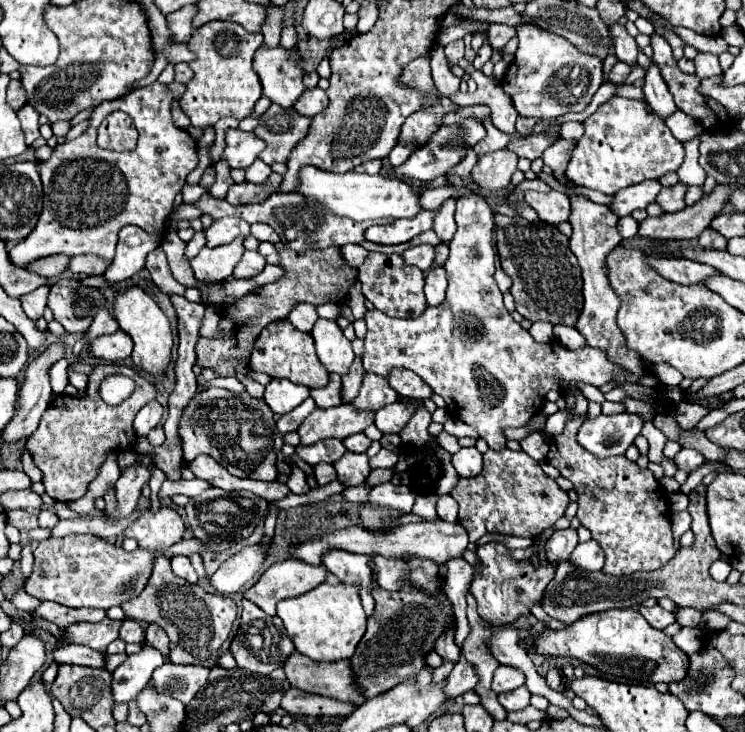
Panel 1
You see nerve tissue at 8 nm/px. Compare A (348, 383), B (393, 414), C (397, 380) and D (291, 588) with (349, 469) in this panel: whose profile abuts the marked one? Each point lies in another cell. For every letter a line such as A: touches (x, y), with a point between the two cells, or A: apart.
A: apart
B: apart
C: apart
D: apart

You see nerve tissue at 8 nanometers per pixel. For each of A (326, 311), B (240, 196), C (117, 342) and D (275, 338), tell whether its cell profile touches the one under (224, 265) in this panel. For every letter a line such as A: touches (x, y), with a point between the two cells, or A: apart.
A: apart
B: apart
C: apart
D: apart

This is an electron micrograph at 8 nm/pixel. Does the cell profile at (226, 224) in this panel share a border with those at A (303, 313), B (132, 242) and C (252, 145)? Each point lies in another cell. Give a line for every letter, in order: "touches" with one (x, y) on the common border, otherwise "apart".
A: apart
B: apart
C: apart

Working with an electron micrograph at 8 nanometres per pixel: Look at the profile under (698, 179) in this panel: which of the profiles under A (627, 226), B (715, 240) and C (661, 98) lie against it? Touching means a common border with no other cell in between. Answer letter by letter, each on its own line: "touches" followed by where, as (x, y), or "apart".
A: apart
B: apart
C: apart

